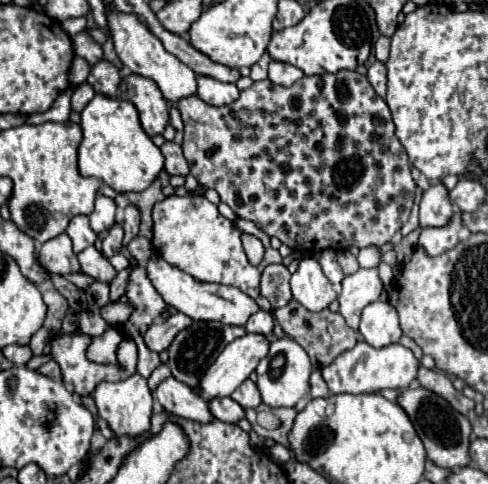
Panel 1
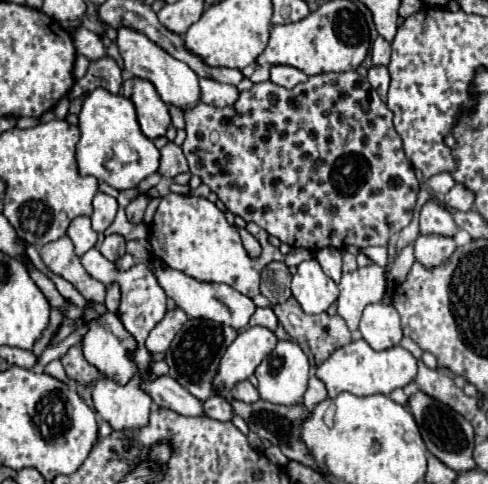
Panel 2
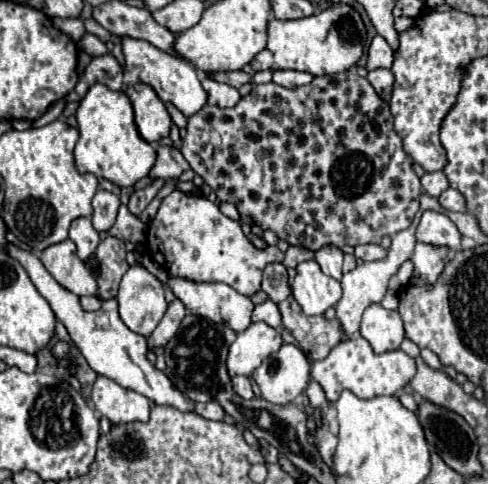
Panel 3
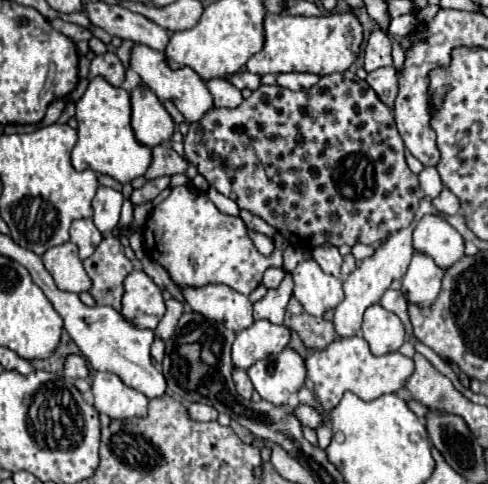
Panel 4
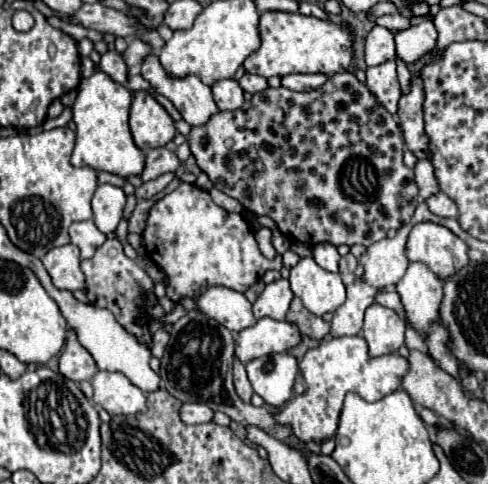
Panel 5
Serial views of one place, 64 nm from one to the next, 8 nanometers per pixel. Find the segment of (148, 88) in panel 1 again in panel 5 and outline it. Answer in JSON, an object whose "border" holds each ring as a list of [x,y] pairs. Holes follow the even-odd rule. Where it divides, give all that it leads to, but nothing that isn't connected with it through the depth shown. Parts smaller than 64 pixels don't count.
{"border":[[[136,92],[130,108],[130,130],[136,146],[146,152],[166,146],[174,136],[174,120],[150,92]]]}

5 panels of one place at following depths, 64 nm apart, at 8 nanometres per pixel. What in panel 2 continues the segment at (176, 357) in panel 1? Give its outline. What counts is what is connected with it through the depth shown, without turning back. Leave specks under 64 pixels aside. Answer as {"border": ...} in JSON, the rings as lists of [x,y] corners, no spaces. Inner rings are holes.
{"border":[[[188,318],[184,328],[176,334],[170,348],[166,350],[166,364],[170,366],[170,376],[186,388],[200,402],[220,396],[216,388],[212,388],[212,376],[216,376],[216,368],[220,366],[220,356],[224,356],[228,344],[238,336],[238,332],[230,326],[204,320],[204,318]]]}

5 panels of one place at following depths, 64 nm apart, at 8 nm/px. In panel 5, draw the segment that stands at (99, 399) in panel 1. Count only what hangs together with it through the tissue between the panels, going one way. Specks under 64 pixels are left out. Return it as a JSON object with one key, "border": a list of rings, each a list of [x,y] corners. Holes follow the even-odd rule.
{"border":[[[96,372],[92,378],[94,402],[108,410],[110,416],[116,414],[138,414],[146,408],[146,396],[120,372]]]}

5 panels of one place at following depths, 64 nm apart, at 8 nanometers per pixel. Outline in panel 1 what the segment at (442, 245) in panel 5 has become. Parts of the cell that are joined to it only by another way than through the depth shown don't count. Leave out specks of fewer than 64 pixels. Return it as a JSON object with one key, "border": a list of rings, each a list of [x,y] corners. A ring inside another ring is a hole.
{"border":[[[442,184],[430,186],[420,202],[420,226],[422,228],[440,228],[452,220],[452,204],[448,200],[448,190]]]}

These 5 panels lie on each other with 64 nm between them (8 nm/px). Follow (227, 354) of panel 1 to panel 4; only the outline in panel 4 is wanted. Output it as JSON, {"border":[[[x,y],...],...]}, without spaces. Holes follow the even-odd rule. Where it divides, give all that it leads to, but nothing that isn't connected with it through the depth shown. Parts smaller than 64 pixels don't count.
{"border":[[[258,320],[250,328],[236,334],[232,344],[232,362],[236,368],[248,370],[254,362],[288,348],[290,336],[292,330],[284,324]]]}

